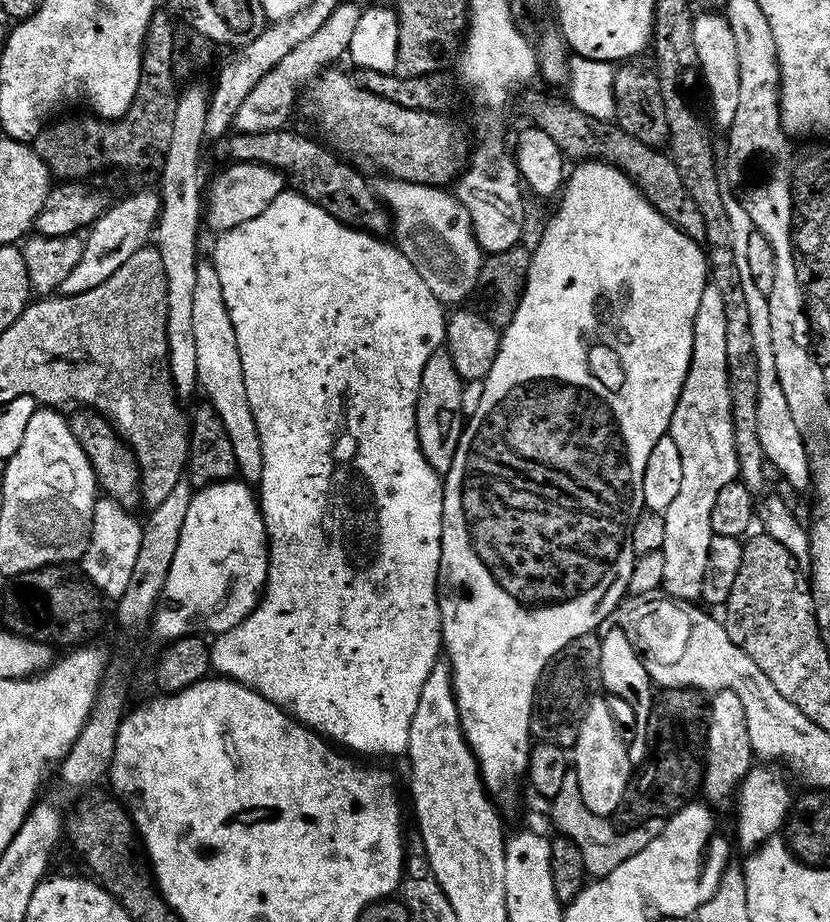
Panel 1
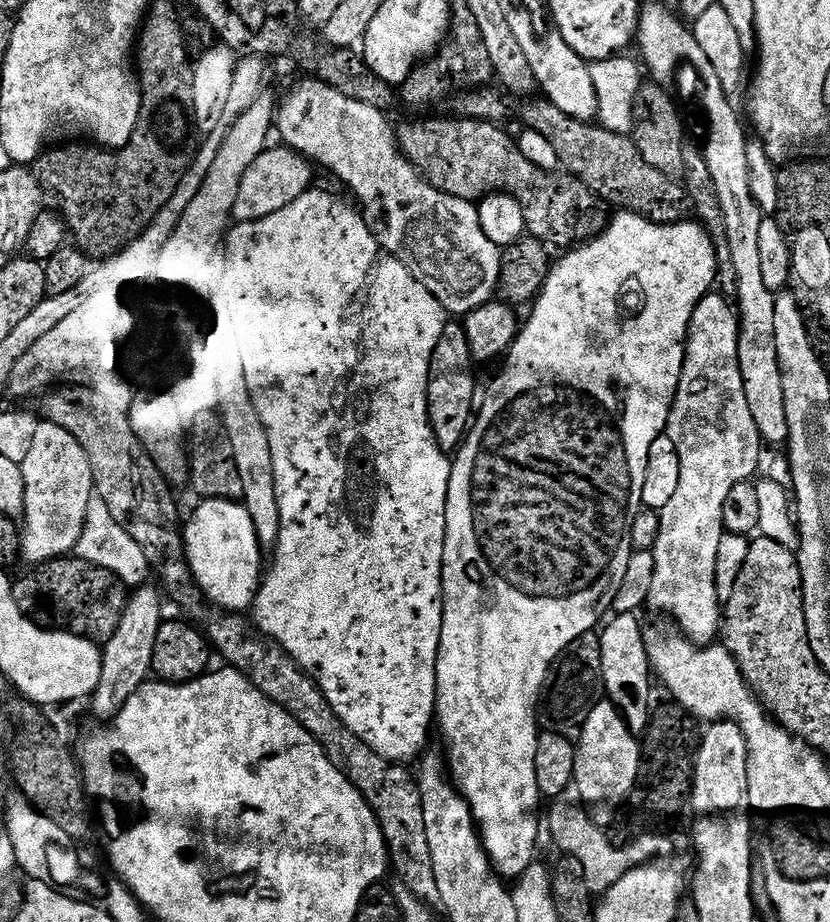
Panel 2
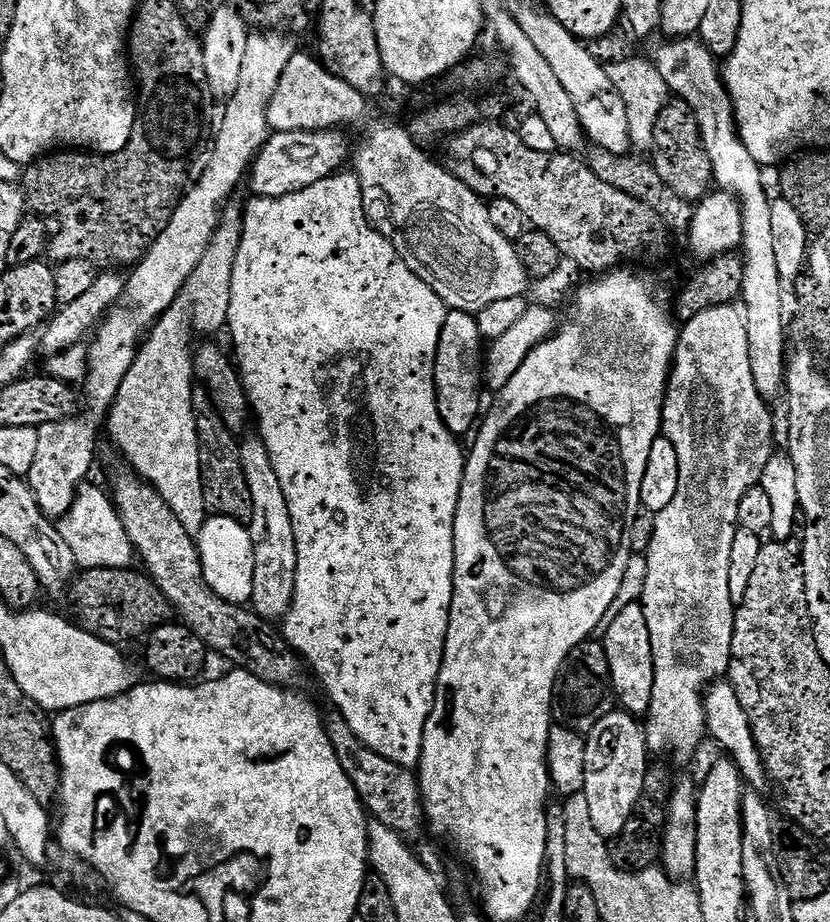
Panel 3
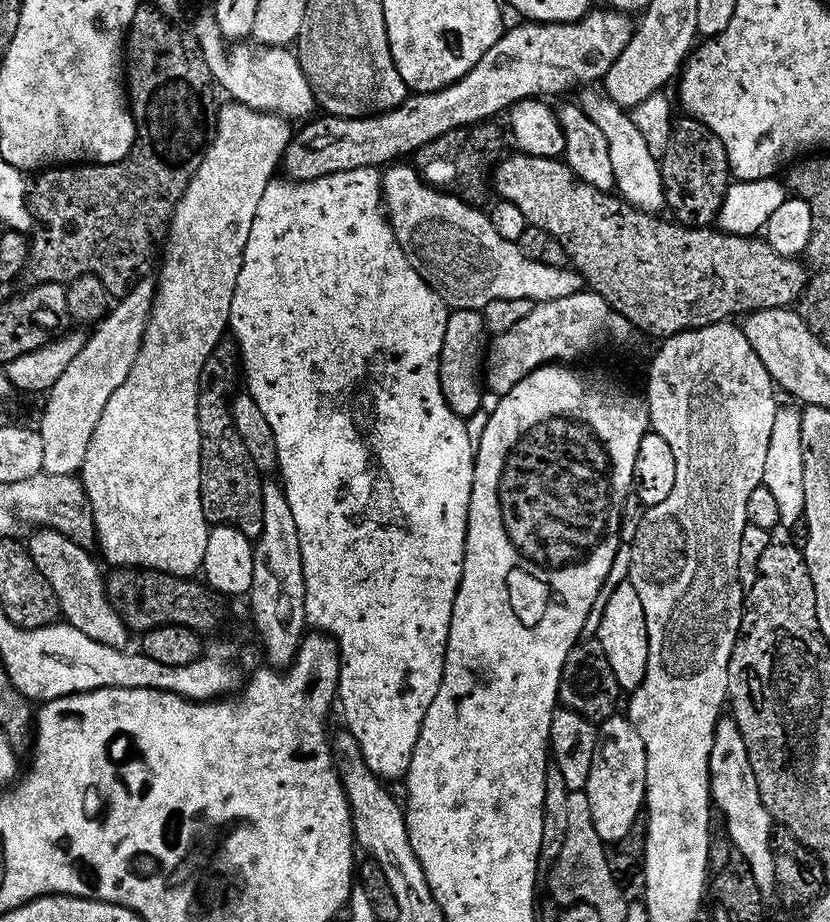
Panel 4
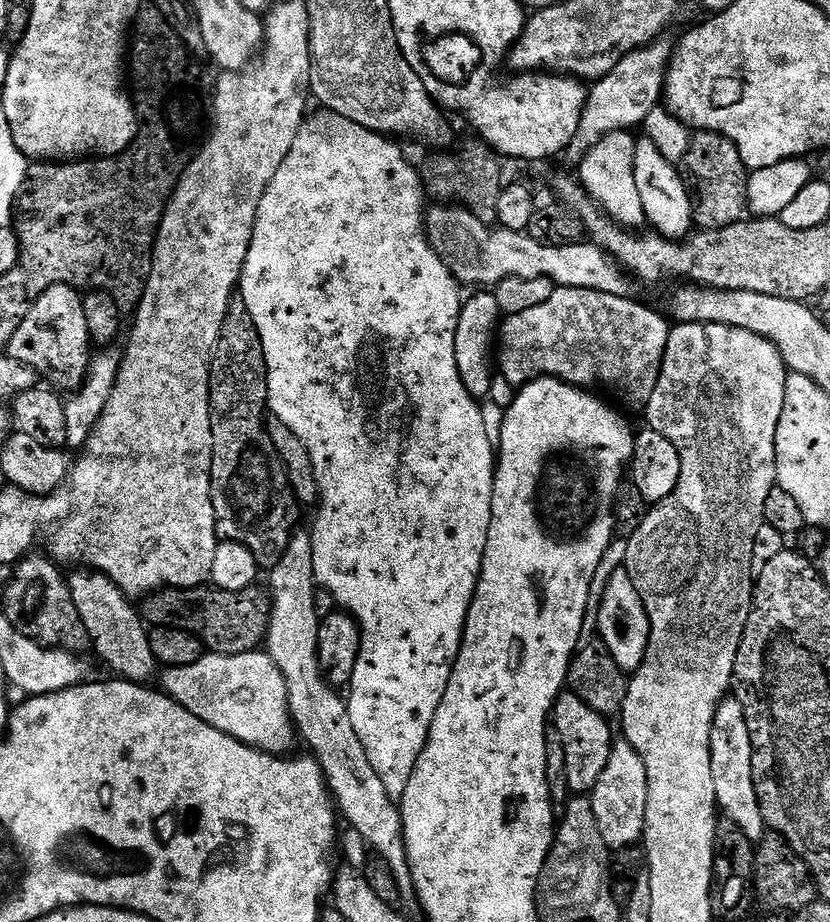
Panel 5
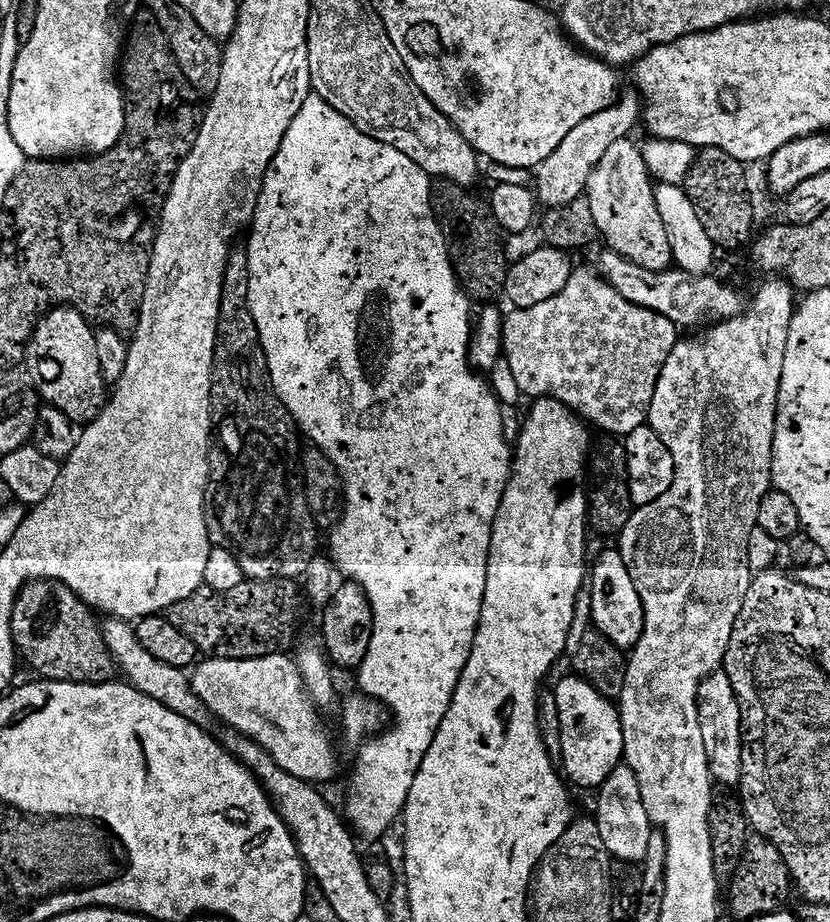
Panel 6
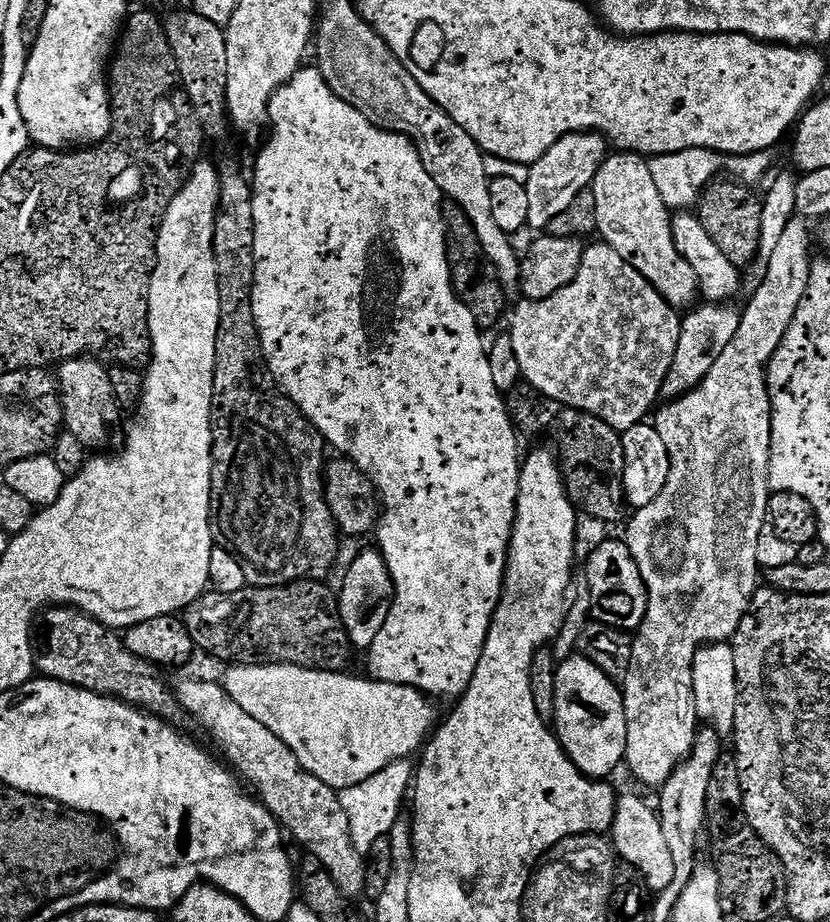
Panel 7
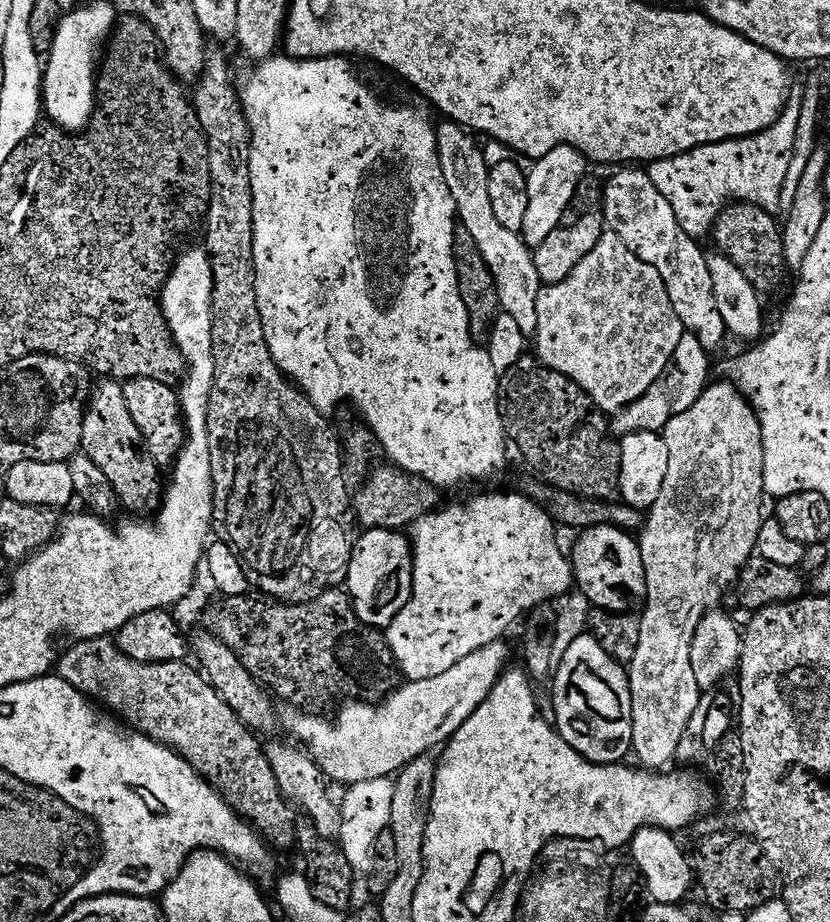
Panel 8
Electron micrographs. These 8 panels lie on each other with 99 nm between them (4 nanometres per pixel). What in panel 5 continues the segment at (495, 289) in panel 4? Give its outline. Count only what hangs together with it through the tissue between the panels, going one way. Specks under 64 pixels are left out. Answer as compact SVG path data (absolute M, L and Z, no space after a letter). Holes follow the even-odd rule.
M432 206L426 212L426 235L433 250L461 286L473 284L476 290L492 290L504 280L532 280L543 276L561 288L598 290L602 294L625 295L625 273L615 260L591 242L575 244L541 244L539 239L522 232L493 230L465 208Z

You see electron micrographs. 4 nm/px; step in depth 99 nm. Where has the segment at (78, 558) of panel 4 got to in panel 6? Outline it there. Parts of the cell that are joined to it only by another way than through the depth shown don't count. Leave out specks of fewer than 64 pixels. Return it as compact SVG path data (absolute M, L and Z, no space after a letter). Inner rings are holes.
M108 618L103 621L102 627L106 646L110 646L110 652L123 675L124 672L128 675L125 676L127 683L142 694L154 698L154 702L162 702L162 706L174 710L174 714L182 714L182 718L194 722L199 728L208 730L213 727L211 724L214 724L214 717L198 698L198 694L192 688L189 673L185 669L166 666L166 662L158 662L158 658L154 658L154 654L150 654L150 650L142 646L135 627L129 621Z

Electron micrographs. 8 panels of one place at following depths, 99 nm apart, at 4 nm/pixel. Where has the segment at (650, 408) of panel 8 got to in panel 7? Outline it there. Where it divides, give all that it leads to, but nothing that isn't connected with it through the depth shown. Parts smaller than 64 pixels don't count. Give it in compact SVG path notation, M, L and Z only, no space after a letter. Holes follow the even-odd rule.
M706 302L691 309L681 319L678 347L660 391L665 401L671 402L701 384L711 367L717 362L719 355L726 350L726 346L734 338L738 326L741 325L742 316L739 307L734 307L734 304Z

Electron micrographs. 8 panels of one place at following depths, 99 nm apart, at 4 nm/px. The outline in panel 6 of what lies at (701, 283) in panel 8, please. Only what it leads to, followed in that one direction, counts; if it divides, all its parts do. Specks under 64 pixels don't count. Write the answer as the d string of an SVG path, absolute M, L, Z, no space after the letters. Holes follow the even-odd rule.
M619 139L590 176L586 195L601 237L611 251L620 253L651 272L668 271L675 263L666 227L658 213L655 183L635 139Z

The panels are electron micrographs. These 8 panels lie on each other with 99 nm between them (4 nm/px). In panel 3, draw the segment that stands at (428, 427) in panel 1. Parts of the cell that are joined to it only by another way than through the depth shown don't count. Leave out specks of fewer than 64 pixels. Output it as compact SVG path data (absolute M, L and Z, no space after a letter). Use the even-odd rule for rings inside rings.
M449 309L439 332L433 364L433 384L436 390L436 409L440 420L455 436L462 436L472 426L480 408L478 390L482 388L482 340L475 317L468 312Z

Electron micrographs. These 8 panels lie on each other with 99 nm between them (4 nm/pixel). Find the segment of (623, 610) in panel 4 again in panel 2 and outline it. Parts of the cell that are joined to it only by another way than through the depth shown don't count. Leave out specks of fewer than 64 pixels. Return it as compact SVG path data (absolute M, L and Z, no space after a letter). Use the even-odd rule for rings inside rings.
M624 612L616 616L608 625L603 625L604 633L598 636L602 650L602 674L607 699L620 709L628 728L634 734L648 731L650 713L653 711L652 684L654 676L650 671L646 646L644 645L644 628L640 620L630 613Z

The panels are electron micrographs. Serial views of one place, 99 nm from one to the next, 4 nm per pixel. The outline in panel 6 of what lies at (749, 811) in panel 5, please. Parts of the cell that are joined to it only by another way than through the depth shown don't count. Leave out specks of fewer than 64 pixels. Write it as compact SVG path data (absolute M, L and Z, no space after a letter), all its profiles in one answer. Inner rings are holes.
M723 670L714 672L700 683L698 718L702 726L702 742L706 742L708 769L712 771L717 785L739 785L742 778L742 750L744 749L744 727L740 703L734 694L734 686Z

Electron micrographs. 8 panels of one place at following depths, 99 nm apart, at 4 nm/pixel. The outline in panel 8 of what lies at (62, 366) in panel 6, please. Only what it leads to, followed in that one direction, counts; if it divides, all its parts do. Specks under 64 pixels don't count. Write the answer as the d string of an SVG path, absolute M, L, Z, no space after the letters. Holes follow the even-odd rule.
M107 378L101 379L99 381L101 384L91 389L90 396L91 399L87 401L86 411L84 413L84 421L82 422L82 442L80 443L83 455L90 458L90 462L94 462L94 466L98 466L98 470L102 470L102 474L106 474L106 478L110 478L110 486L114 486L116 491L116 499L121 505L124 504L132 512L152 512L151 514L159 513L162 507L162 497L166 491L165 485L162 483L160 485L160 474L162 474L162 468L152 460L149 456L149 452L144 442L142 433L139 432L138 426L134 424L134 419L130 416L129 407L126 406L126 398L123 397L124 385L119 380L110 380Z

